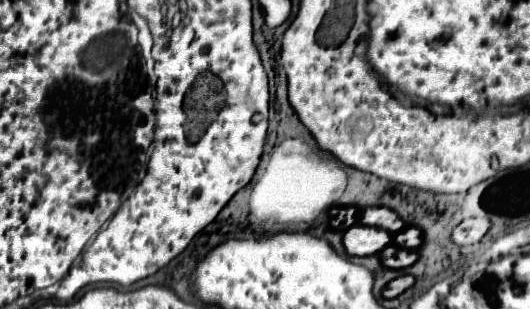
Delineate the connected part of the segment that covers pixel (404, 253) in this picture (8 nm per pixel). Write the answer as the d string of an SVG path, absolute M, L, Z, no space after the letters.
M388 245L382 253L380 253L380 261L384 267L390 269L408 269L412 267L416 261L420 259L420 253L414 249L400 249L398 245Z

